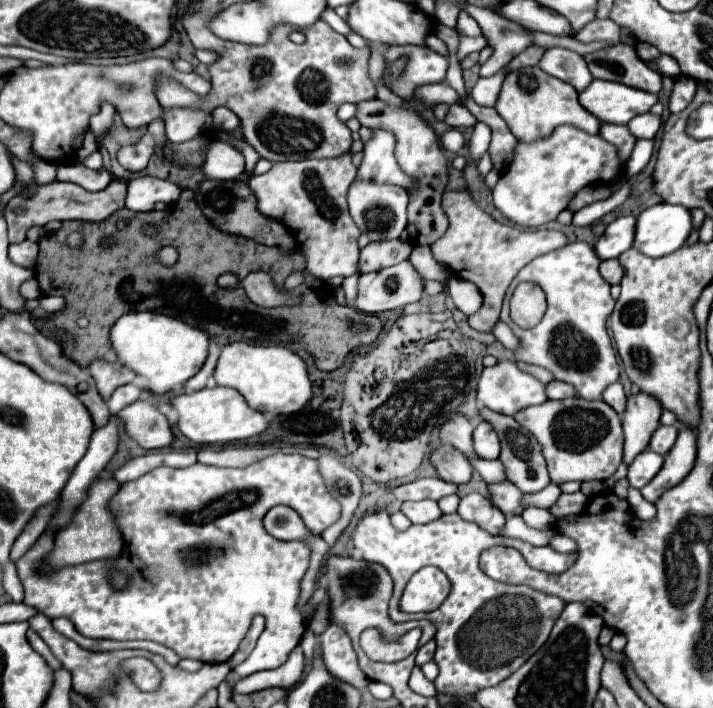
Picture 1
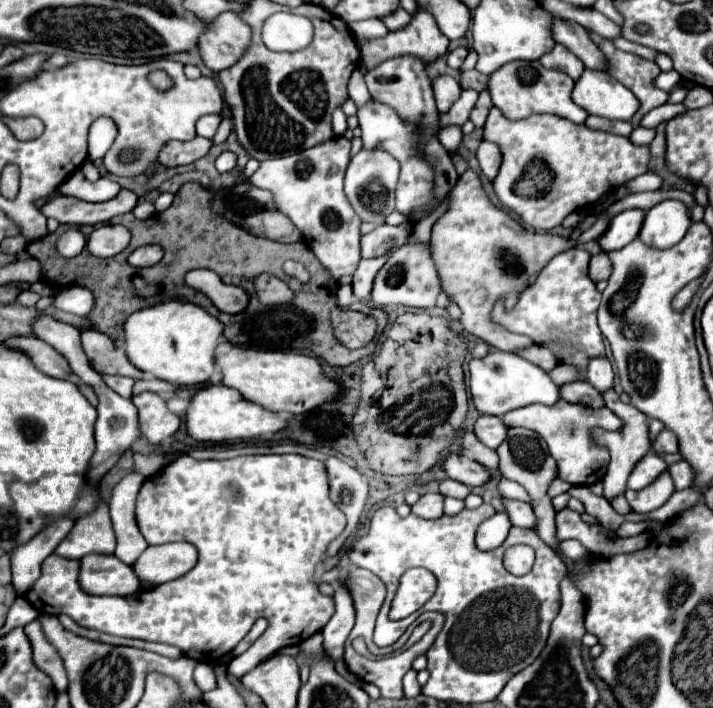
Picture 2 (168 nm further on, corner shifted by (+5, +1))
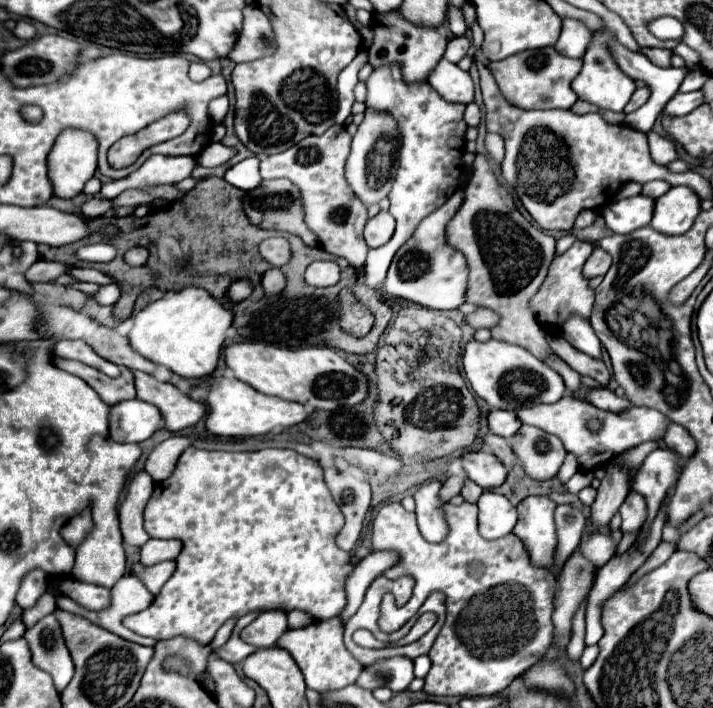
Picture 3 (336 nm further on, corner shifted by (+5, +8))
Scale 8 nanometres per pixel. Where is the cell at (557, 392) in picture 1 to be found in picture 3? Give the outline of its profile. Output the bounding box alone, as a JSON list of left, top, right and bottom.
[588,388,632,412]

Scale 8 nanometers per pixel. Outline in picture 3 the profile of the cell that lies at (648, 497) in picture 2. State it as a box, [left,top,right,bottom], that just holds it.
[620,492,646,534]

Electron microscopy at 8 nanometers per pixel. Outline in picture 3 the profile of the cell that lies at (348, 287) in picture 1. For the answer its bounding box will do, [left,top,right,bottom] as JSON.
[366,64,466,288]

